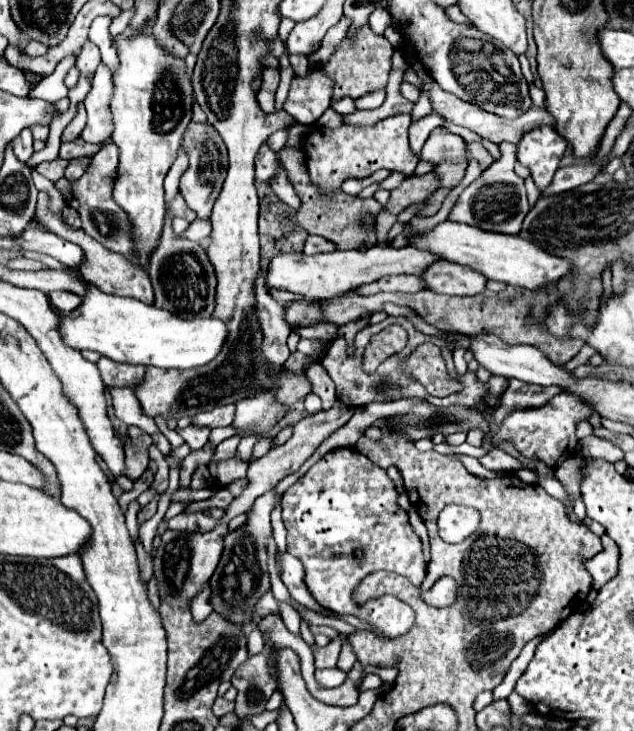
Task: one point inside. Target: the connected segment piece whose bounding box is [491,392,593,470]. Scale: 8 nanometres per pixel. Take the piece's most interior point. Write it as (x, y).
(548, 434)

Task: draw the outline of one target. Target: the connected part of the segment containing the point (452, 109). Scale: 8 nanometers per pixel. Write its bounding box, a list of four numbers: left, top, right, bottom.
[413,63,555,144]

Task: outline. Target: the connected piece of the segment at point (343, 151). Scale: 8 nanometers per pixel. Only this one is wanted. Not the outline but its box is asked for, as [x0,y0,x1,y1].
[305,114,419,192]

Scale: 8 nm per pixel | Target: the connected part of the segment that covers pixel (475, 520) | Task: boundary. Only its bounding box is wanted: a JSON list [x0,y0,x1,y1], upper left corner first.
[439,506,480,542]

